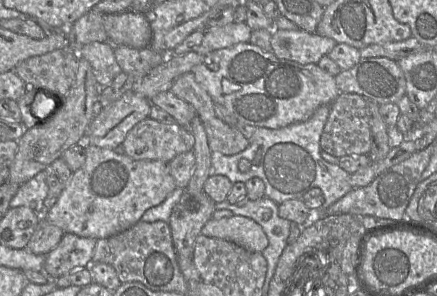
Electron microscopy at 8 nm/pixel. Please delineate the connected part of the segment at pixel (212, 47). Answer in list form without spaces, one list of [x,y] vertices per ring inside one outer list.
[[[233,21],[225,26],[207,28],[200,45],[192,50],[201,54],[209,54],[218,49],[228,48],[242,42],[250,42],[252,29],[245,22]]]

